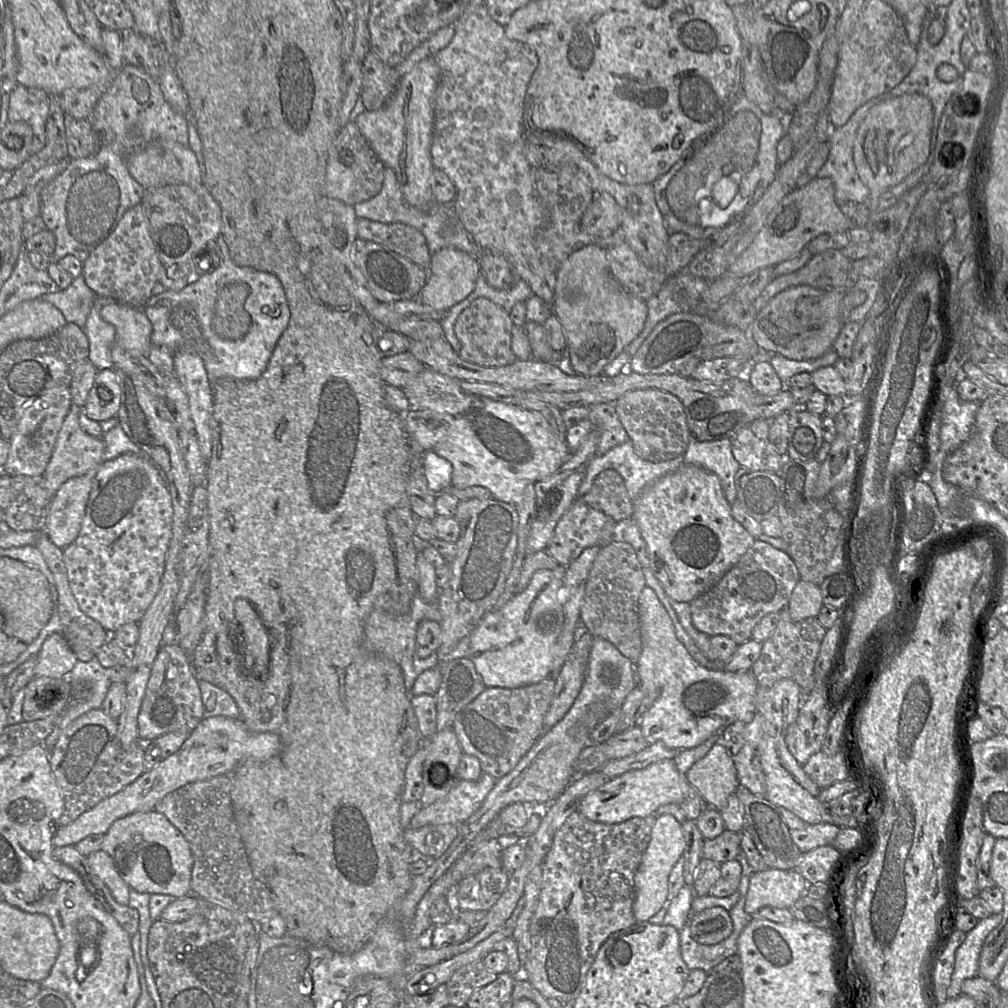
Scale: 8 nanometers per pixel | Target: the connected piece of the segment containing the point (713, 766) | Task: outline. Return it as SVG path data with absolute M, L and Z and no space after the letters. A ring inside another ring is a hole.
M718 743L689 768L685 777L709 806L719 812L727 805L728 797L735 793L739 785L732 757Z

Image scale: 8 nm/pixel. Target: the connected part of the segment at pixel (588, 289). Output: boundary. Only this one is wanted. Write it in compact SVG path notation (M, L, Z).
M600 245L585 246L561 264L551 308L562 325L571 366L584 377L603 375L606 365L642 332L648 315L647 301L628 293L613 278L607 249Z

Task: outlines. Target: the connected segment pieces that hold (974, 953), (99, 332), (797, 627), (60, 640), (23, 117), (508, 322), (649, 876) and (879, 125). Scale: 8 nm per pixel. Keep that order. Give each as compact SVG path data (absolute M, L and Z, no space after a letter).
M1001 914L978 920L976 926L966 933L965 940L955 953L955 964L951 983L947 990L948 999L961 994L961 984L965 979L978 975L979 957L984 940L1001 922Z
M96 296L83 328L89 341L88 359L99 370L114 367L111 347L116 341L115 327L101 318L100 311L106 304L119 302L107 296Z
M787 607L779 612L777 627L772 636L763 642L760 656L750 671L759 687L771 687L781 679L790 679L796 682L803 692L811 692L815 686L815 661L827 629L821 625L817 617L795 621L791 618Z
M53 633L44 641L36 656L34 675L50 678L68 677L77 661L62 634Z
M17 85L10 94L8 121L24 121L33 130L30 155L39 152L46 144L46 120L49 114L49 94L40 88Z
M485 297L474 300L457 318L455 333L461 348L457 352L465 361L483 367L502 367L513 363L516 357L511 349L513 322L509 312Z
M670 814L659 816L651 830L649 844L634 875L635 899L632 910L637 922L648 921L665 905L669 875L684 849L685 840L680 822Z
M907 93L881 101L869 110L855 135L853 161L859 178L869 189L864 203L870 214L877 211L879 196L884 191L900 183L926 162L932 124L932 103L918 93Z

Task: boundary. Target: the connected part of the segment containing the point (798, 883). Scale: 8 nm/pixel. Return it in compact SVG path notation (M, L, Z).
M767 869L750 877L744 910L758 916L763 907L790 908L808 887L805 878L795 870Z

